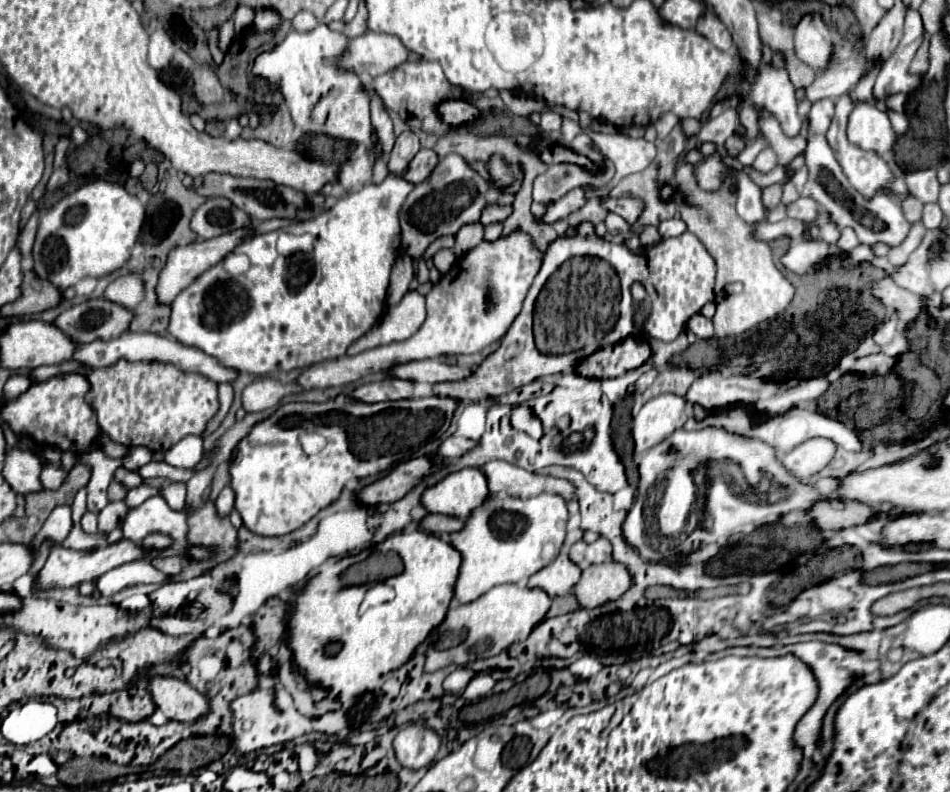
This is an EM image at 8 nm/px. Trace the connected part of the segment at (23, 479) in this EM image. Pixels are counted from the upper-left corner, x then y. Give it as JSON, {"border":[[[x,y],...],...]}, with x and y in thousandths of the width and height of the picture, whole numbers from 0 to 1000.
{"border":[[[12,567],[7,574],[7,587],[3,592],[3,600],[7,610],[16,617],[16,622],[31,625],[45,620],[43,610],[43,585],[33,569],[20,569]]]}

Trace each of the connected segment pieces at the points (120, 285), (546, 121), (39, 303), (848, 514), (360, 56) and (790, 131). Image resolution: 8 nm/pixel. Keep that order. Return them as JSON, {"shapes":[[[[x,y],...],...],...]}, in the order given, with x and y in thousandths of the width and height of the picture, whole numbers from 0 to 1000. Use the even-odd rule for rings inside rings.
{"shapes":[[[[134,345],[123,350],[113,365],[111,378],[129,385],[132,390],[142,390],[153,378],[153,355],[146,345]]],[[[578,140],[578,143],[572,143],[569,145],[569,165],[574,168],[582,168],[582,165],[588,165],[591,160],[591,145],[584,143],[584,140]]],[[[26,342],[24,347],[26,347],[24,350],[24,370],[22,370],[20,380],[14,380],[12,385],[5,385],[1,390],[3,400],[37,398],[37,395],[56,390],[66,380],[64,367],[58,360],[54,360],[52,355],[37,350],[35,342]]],[[[864,633],[854,643],[854,648],[864,670],[883,670],[883,668],[908,663],[921,655],[925,645],[921,640],[915,640],[902,633],[894,633],[885,640],[877,640],[873,633]]],[[[393,42],[369,49],[363,72],[357,74],[357,82],[378,92],[380,97],[397,97],[412,87],[418,87],[431,74],[431,62],[416,44]]],[[[803,80],[791,112],[791,128],[795,135],[812,143],[822,155],[828,173],[841,170],[845,150],[839,145],[837,110],[833,107],[826,87],[816,87]]]]}

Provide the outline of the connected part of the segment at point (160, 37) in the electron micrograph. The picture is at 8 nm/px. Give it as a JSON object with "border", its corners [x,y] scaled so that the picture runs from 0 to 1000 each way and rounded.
{"border":[[[165,37],[159,47],[157,47],[157,82],[163,90],[172,90],[184,67],[184,54],[180,52],[178,42],[174,37]]]}

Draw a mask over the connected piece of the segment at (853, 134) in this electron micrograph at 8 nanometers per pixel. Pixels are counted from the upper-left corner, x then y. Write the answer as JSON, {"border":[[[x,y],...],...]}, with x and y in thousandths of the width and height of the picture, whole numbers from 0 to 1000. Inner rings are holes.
{"border":[[[906,130],[906,135],[900,135],[894,148],[892,176],[906,188],[932,196],[940,188],[944,170],[929,140],[925,140],[921,133]]]}

